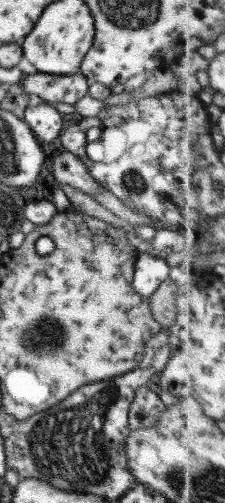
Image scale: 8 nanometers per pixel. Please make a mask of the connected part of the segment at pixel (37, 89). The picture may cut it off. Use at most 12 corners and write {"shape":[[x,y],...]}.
{"shape":[[80,72],[28,74],[24,93],[45,104],[73,105],[88,95]]}

